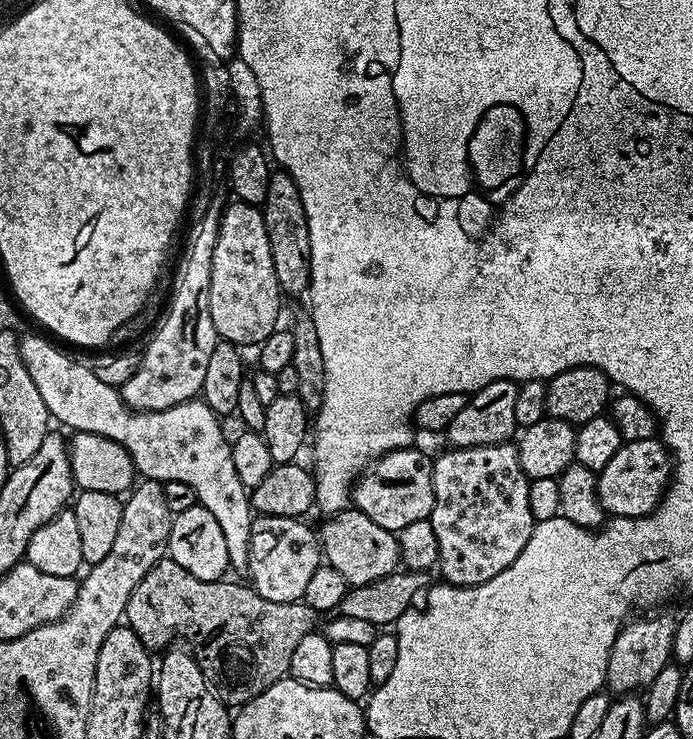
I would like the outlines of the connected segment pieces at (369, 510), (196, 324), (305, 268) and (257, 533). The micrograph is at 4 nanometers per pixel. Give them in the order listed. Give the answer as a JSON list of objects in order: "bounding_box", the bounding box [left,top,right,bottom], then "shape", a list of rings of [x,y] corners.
[{"bounding_box":[350,447,434,533],"shape":[[[419,447],[399,448],[397,452],[385,452],[377,460],[372,461],[364,469],[362,475],[357,479],[350,497],[351,503],[364,512],[366,518],[378,522],[386,530],[398,533],[404,526],[412,522],[422,522],[431,517],[434,510],[434,482],[432,481],[432,460],[424,452],[419,452]]]},{"bounding_box":[119,202,224,412],"shape":[[[213,202],[198,222],[187,225],[184,253],[172,280],[172,288],[176,291],[172,305],[169,308],[167,305],[154,331],[147,337],[148,345],[140,356],[138,370],[119,387],[121,398],[136,412],[157,412],[201,395],[210,354],[218,341],[214,322],[210,319],[210,266],[224,210],[223,203]]]},{"bounding_box":[262,170,312,296],"shape":[[[283,170],[273,171],[266,186],[266,198],[262,205],[264,221],[266,222],[266,238],[270,238],[270,258],[274,258],[274,274],[278,274],[281,293],[292,296],[307,293],[308,283],[312,280],[310,274],[310,230],[306,222],[306,210],[302,206],[302,194],[298,194],[298,186],[294,178]]]},{"bounding_box":[246,515,322,604],"shape":[[[263,515],[253,519],[246,576],[250,587],[262,594],[262,598],[270,598],[270,602],[295,604],[303,601],[306,585],[310,583],[314,570],[318,570],[322,563],[317,529],[304,522],[300,518]]]}]

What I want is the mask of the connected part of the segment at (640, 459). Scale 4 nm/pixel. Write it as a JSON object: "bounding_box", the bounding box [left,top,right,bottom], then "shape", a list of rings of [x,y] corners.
{"bounding_box":[596,438,674,517],"shape":[[[651,438],[621,443],[614,458],[606,462],[604,469],[596,477],[597,498],[609,517],[645,516],[653,512],[664,499],[664,491],[668,488],[673,471],[674,460],[664,447],[663,439]]]}

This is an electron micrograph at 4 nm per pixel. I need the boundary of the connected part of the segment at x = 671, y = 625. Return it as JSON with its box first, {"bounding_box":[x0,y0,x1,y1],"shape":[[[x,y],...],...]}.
{"bounding_box":[607,616,676,694],"shape":[[[644,616],[641,620],[632,618],[625,623],[616,635],[614,646],[608,655],[608,678],[607,687],[613,688],[614,691],[620,692],[616,694],[632,694],[635,688],[640,690],[647,689],[648,685],[654,682],[654,678],[658,678],[658,674],[672,660],[672,639],[676,633],[676,620],[668,616]]]}

